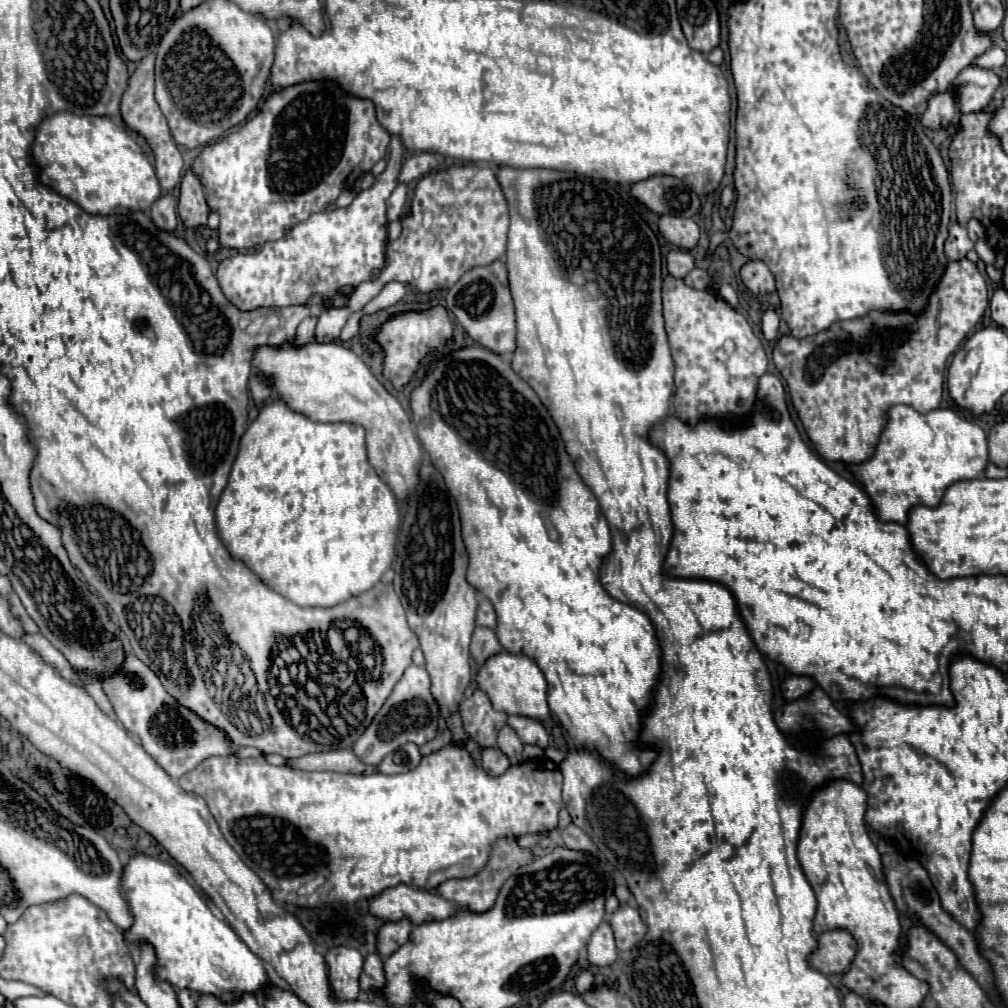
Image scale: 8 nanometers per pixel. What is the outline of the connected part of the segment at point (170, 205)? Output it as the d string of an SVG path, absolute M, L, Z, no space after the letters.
M166 193L152 205L152 221L156 223L156 227L160 227L164 231L176 229L176 225L178 225L176 203L178 203L178 199L174 197L174 193Z

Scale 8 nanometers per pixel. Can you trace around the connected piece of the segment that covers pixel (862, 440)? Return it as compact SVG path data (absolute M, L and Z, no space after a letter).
M964 257L960 261L948 263L944 277L940 279L926 311L920 317L910 313L870 311L864 319L840 321L824 333L806 339L780 337L780 341L776 341L772 359L788 383L792 405L798 411L798 417L818 455L826 461L842 461L850 465L864 463L876 449L880 433L888 423L890 407L904 403L920 413L938 409L942 401L946 361L958 349L962 339L972 331L972 327L982 319L986 307L986 279L976 263Z

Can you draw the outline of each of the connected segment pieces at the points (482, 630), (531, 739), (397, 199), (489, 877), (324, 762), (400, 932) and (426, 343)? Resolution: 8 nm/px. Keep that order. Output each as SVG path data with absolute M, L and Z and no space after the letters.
M476 627L472 633L470 653L478 663L484 663L490 655L496 655L502 651L502 645L490 627Z
M510 715L508 725L516 729L516 733L522 737L524 743L532 743L532 745L540 745L540 747L550 745L550 733L540 719L532 719L532 717L524 717L524 715Z
M400 183L400 185L394 189L394 193L388 197L388 201L386 201L388 221L396 221L396 219L402 217L402 209L404 209L404 203L406 203L406 193L408 193L406 185Z
M498 839L494 843L494 853L488 861L488 865L484 867L484 871L480 871L476 877L472 879L450 879L450 881L444 881L440 887L438 887L438 893L446 899L446 901L452 901L456 905L460 905L462 909L472 909L472 911L486 911L494 905L494 899L502 887L502 883L522 865L526 865L530 861L530 851L528 849L520 849L516 845L516 839Z
M330 751L330 753L308 753L288 761L290 767L302 771L340 771L340 773L374 773L376 767L360 763L352 751Z
M400 919L400 921L394 921L394 923L386 923L380 931L378 931L378 941L376 941L376 947L378 947L378 953L382 957L388 957L392 955L394 951L398 951L410 937L410 931L412 931L412 921L408 919Z
M434 307L424 313L406 313L400 317L390 319L382 325L382 329L376 335L376 341L384 347L386 359L384 359L384 377L392 381L396 389L402 389L410 377L414 375L420 359L430 351L442 347L452 335L452 323L450 315L444 307Z

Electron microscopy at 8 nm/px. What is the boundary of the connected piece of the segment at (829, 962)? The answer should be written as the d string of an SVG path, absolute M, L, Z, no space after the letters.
M826 931L818 935L818 949L810 955L810 965L824 975L846 973L858 953L854 937L846 931Z

